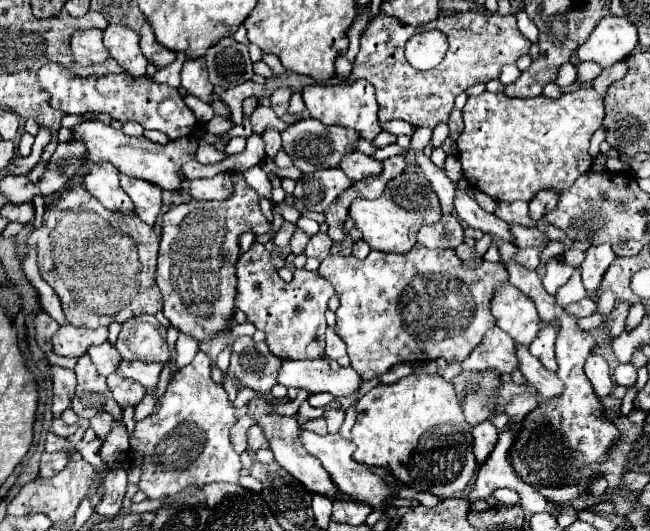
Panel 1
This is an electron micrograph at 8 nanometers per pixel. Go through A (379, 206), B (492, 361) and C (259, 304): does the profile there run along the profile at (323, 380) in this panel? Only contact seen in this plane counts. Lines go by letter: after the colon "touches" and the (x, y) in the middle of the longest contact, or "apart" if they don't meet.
A: apart
B: apart
C: touches (305, 359)

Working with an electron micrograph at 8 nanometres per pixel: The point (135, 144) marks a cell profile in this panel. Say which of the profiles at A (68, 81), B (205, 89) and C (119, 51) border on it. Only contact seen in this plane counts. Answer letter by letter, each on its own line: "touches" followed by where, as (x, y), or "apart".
A: touches (182, 136)
B: apart
C: apart

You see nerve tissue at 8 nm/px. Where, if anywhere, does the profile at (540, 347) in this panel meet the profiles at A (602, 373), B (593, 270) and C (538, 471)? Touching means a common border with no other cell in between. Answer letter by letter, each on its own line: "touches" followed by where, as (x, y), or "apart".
A: apart
B: apart
C: touches (556, 339)

